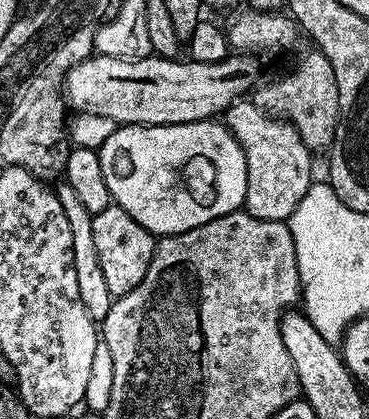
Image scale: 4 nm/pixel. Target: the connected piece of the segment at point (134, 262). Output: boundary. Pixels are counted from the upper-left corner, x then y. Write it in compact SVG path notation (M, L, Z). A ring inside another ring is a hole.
M120 206L104 208L93 216L93 237L95 238L95 254L99 254L99 266L103 270L103 279L107 282L107 290L113 297L126 296L147 274L151 266L155 237L139 223L130 209Z

